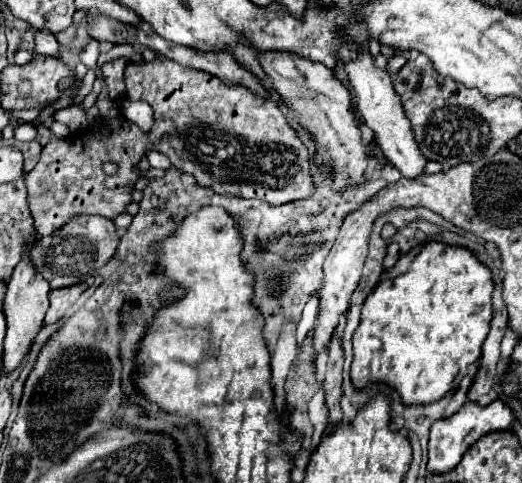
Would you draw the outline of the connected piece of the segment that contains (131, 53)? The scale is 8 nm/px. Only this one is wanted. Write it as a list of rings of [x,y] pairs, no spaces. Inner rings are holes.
[[[115,44],[108,52],[100,54],[97,60],[98,68],[117,57],[129,57],[131,61],[143,62],[142,56],[134,50],[131,44]]]

